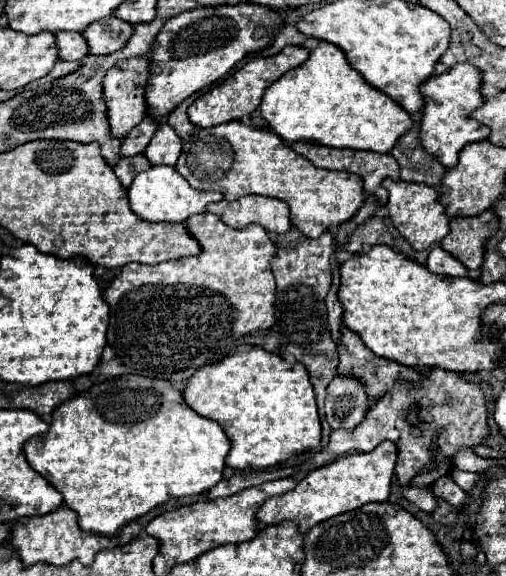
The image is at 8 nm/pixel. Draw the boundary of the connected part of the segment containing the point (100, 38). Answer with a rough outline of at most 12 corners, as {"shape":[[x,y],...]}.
{"shape":[[120,18],[86,28],[90,54],[112,54],[134,34]]}

